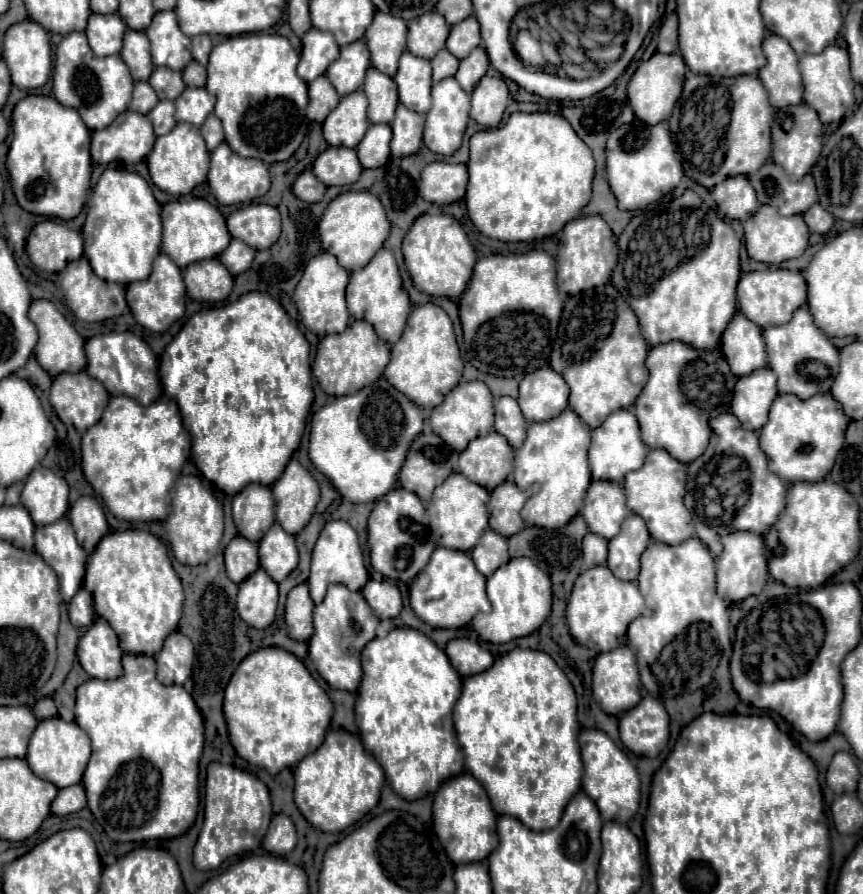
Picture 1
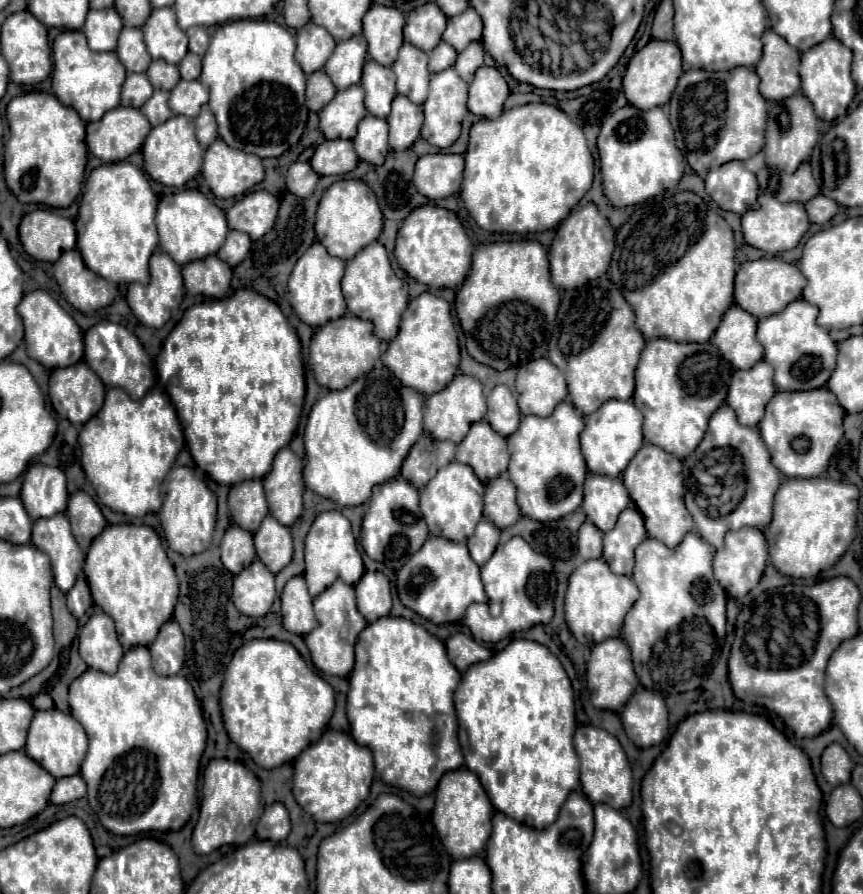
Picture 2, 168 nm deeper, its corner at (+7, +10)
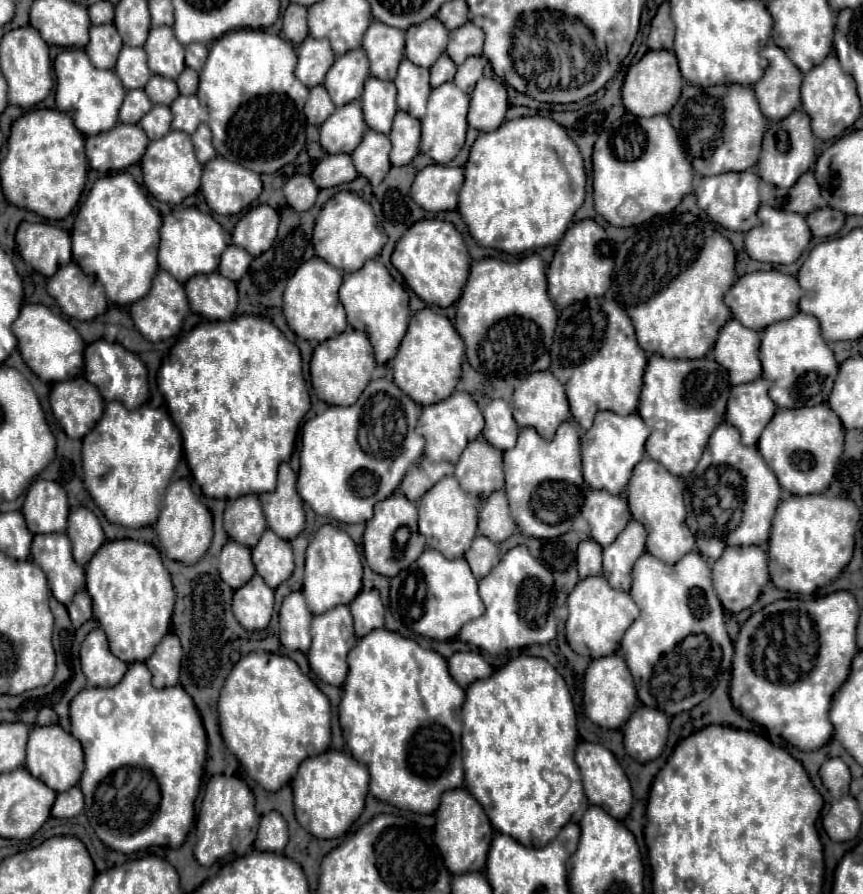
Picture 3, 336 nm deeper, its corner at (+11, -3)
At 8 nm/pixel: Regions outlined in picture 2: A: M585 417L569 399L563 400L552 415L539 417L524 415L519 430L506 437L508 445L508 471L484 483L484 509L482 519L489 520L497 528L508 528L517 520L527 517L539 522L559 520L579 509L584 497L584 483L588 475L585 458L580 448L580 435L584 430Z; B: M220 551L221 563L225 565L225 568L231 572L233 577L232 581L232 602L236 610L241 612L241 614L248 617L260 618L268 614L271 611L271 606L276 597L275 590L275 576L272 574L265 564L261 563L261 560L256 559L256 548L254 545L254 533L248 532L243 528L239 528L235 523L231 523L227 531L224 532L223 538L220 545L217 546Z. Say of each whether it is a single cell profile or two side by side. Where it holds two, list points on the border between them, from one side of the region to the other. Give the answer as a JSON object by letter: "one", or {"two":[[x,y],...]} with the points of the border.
{"A":{"two":[[507,473],[507,477],[515,489],[515,501],[522,516]]},"B":{"two":[[255,558],[245,567],[234,575]]}}

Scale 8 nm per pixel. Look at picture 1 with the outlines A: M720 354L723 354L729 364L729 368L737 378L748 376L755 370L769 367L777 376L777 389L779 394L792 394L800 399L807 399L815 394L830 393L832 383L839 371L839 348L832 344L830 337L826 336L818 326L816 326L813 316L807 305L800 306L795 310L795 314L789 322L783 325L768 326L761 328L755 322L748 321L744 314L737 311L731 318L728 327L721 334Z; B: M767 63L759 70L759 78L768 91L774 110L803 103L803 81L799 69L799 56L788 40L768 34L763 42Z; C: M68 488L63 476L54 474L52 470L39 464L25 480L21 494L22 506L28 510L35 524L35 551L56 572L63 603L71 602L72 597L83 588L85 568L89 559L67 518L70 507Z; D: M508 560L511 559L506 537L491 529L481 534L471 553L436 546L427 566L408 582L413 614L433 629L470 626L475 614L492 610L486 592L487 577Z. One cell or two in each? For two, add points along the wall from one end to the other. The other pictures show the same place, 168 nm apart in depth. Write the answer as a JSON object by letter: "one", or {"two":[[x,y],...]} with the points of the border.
{"A":{"two":[[763,329],[762,336],[766,363],[768,365]]},"B":"one","C":{"two":[[66,517],[61,517],[50,524],[35,527]]},"D":{"two":[[471,553],[470,556],[475,567],[486,577]]}}

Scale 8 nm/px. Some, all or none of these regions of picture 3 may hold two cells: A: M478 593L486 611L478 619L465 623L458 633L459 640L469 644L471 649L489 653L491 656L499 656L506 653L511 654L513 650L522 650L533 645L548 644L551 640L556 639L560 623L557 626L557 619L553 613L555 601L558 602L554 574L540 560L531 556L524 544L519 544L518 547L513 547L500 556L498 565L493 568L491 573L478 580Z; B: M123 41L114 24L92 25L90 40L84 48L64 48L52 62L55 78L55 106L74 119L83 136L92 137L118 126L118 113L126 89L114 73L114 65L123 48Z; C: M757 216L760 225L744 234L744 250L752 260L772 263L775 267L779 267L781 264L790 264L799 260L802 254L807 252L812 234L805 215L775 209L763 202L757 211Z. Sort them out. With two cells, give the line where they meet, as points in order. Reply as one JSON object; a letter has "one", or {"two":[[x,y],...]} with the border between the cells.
{"A":"one","B":{"two":[[84,48],[83,50],[94,66],[113,70]]},"C":"one"}

